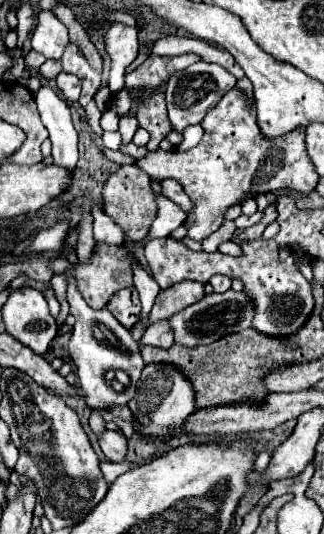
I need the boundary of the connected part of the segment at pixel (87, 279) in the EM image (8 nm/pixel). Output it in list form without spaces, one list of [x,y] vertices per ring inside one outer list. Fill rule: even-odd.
[[[96,242],[94,252],[92,252],[88,264],[82,264],[82,266],[74,268],[74,278],[76,278],[78,292],[82,294],[82,298],[86,300],[86,304],[90,308],[94,308],[94,310],[104,308],[106,302],[110,302],[110,298],[118,290],[134,286],[134,282],[132,282],[132,266],[136,262],[140,262],[138,256],[136,256],[136,252],[128,250],[124,244],[110,246],[110,244],[104,244],[104,242]]]

